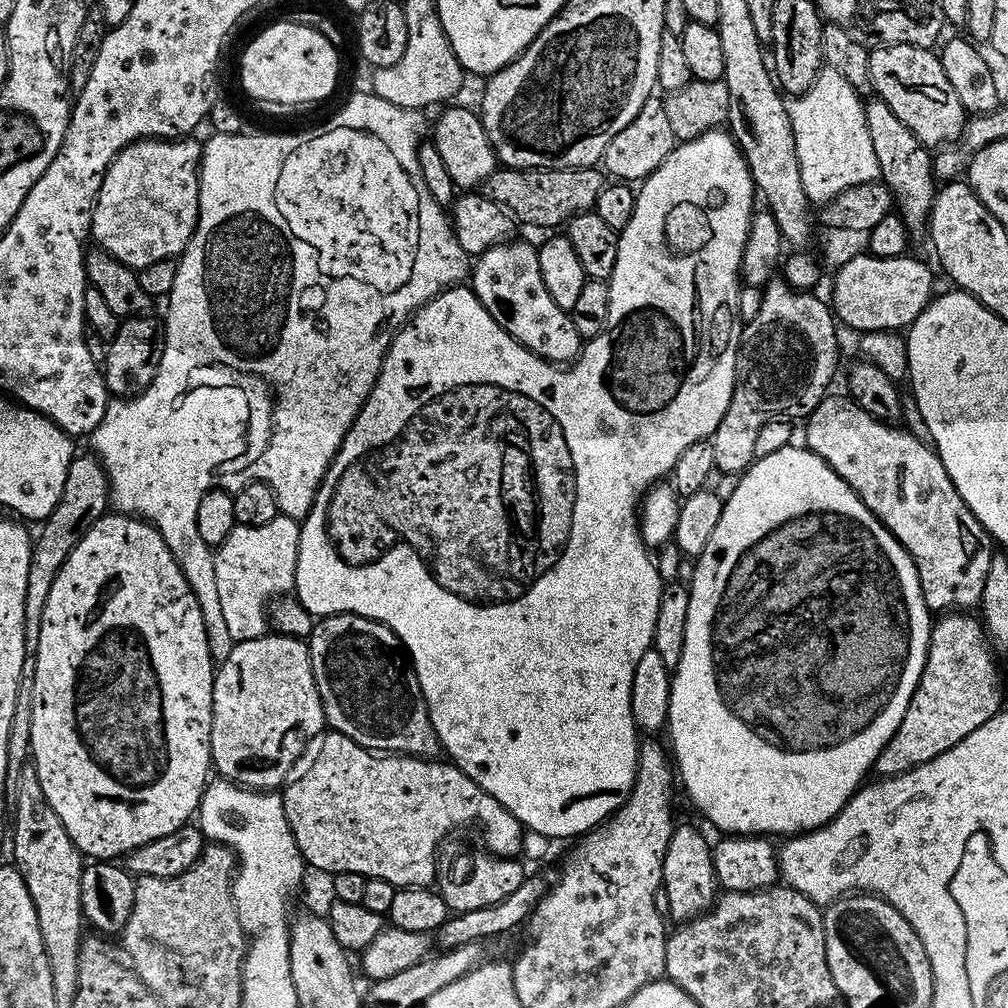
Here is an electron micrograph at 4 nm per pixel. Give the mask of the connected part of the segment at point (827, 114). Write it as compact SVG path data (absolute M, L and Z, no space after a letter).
M821 67L814 86L788 104L788 115L792 117L802 186L808 193L835 194L855 184L880 180L874 142L870 142L870 130L866 130L862 97L838 70Z

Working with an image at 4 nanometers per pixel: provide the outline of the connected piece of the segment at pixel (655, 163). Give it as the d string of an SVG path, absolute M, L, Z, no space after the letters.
M653 94L649 100L642 102L642 110L634 114L634 119L624 129L618 130L614 138L610 138L610 146L606 146L604 151L603 171L620 182L643 182L654 170L658 170L658 166L662 166L662 162L671 154L677 143L663 99Z

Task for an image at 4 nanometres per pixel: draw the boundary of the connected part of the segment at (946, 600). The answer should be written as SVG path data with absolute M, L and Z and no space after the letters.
M825 396L806 418L803 443L808 451L825 460L908 551L929 613L975 609L982 598L986 570L990 570L992 537L958 494L935 447L924 445L904 428L896 428L900 426L866 414L862 406L841 396Z

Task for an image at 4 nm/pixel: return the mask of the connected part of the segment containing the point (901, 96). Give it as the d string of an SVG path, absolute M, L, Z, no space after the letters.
M886 44L878 48L871 49L868 57L870 58L870 70L868 77L872 83L872 92L879 99L886 102L886 106L890 106L890 110L894 110L894 114L898 114L898 118L910 130L910 134L914 134L914 138L918 138L918 142L922 142L925 148L929 150L939 149L941 146L947 146L960 139L964 133L964 125L966 123L966 113L962 106L962 101L959 100L957 92L954 91L954 86L950 86L950 82L946 79L946 70L942 70L942 62L939 55L932 48L919 48L913 44Z

